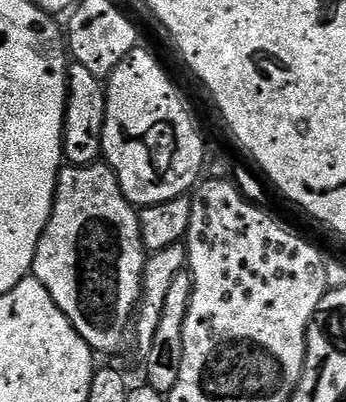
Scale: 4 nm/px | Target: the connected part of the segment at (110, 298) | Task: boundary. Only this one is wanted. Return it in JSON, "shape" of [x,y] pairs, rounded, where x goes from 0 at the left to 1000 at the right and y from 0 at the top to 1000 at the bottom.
{"shape":[[[312,410],[179,418],[153,530],[107,607],[90,679],[136,714],[171,774],[283,881],[358,863],[408,749],[425,622],[396,535]]]}

